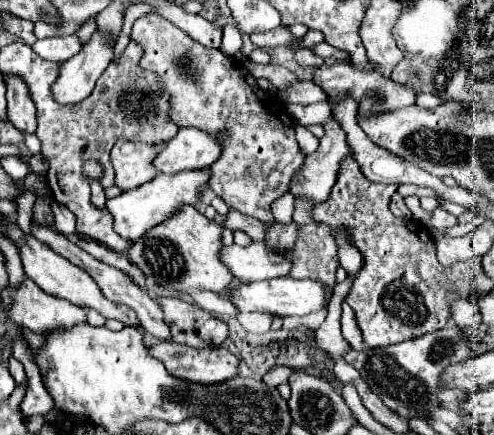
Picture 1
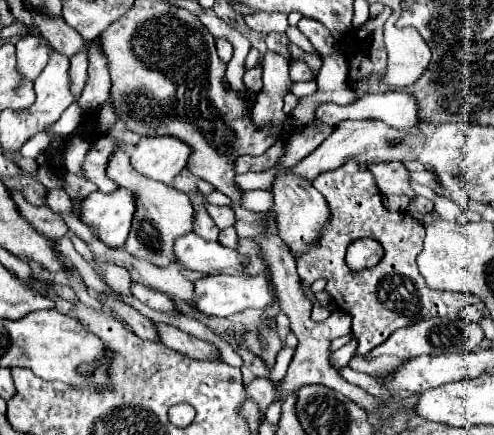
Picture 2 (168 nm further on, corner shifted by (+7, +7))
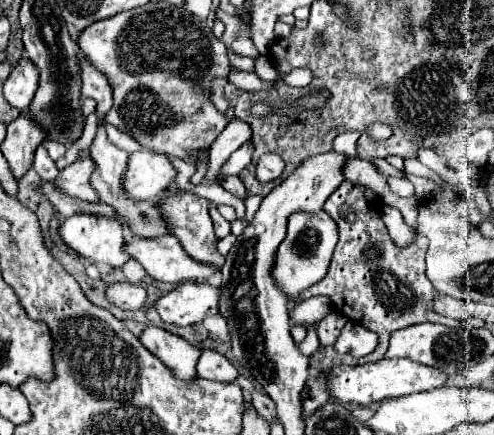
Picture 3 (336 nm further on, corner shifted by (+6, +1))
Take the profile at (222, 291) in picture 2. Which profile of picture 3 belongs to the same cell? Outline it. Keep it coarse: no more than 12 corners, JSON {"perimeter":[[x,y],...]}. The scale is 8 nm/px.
{"perimeter":[[187,281],[155,309],[165,323],[219,315],[221,287]]}

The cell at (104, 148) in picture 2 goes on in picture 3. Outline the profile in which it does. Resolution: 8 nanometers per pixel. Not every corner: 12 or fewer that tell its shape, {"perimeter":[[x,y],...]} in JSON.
{"perimeter":[[89,155],[65,167],[53,183],[71,197],[97,203]]}

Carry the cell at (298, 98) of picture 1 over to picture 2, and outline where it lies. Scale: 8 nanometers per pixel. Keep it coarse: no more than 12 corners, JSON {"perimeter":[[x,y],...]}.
{"perimeter":[[262,57],[264,87],[252,107],[256,129],[284,125],[290,61]]}

